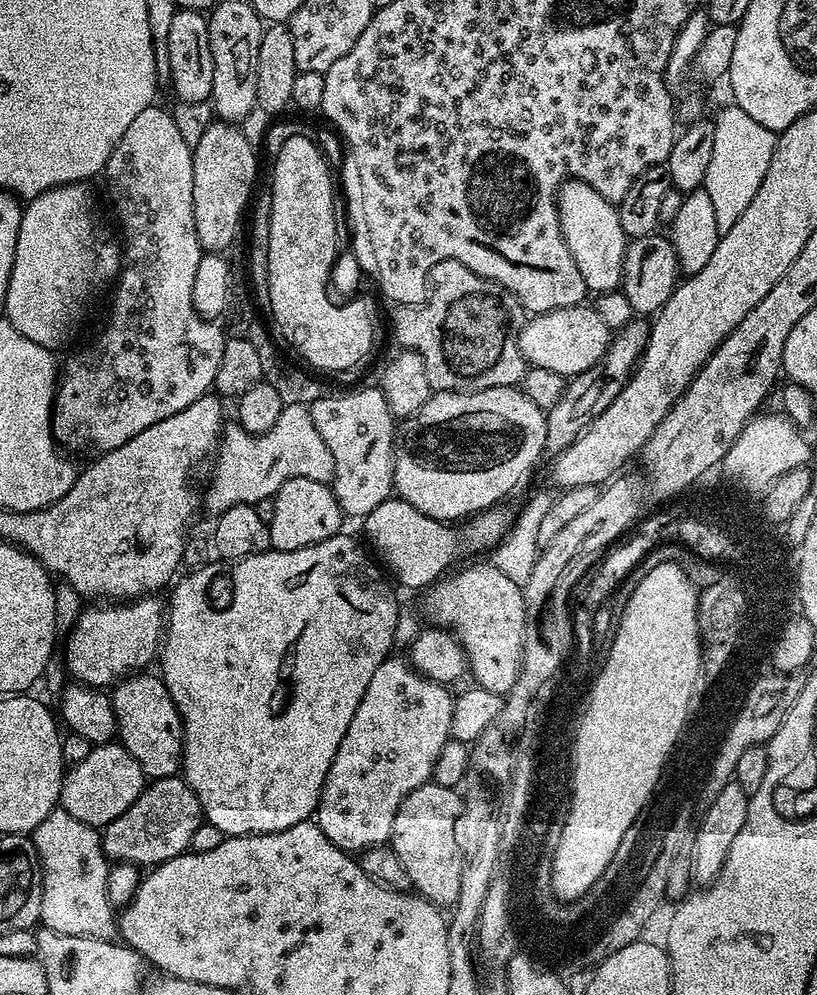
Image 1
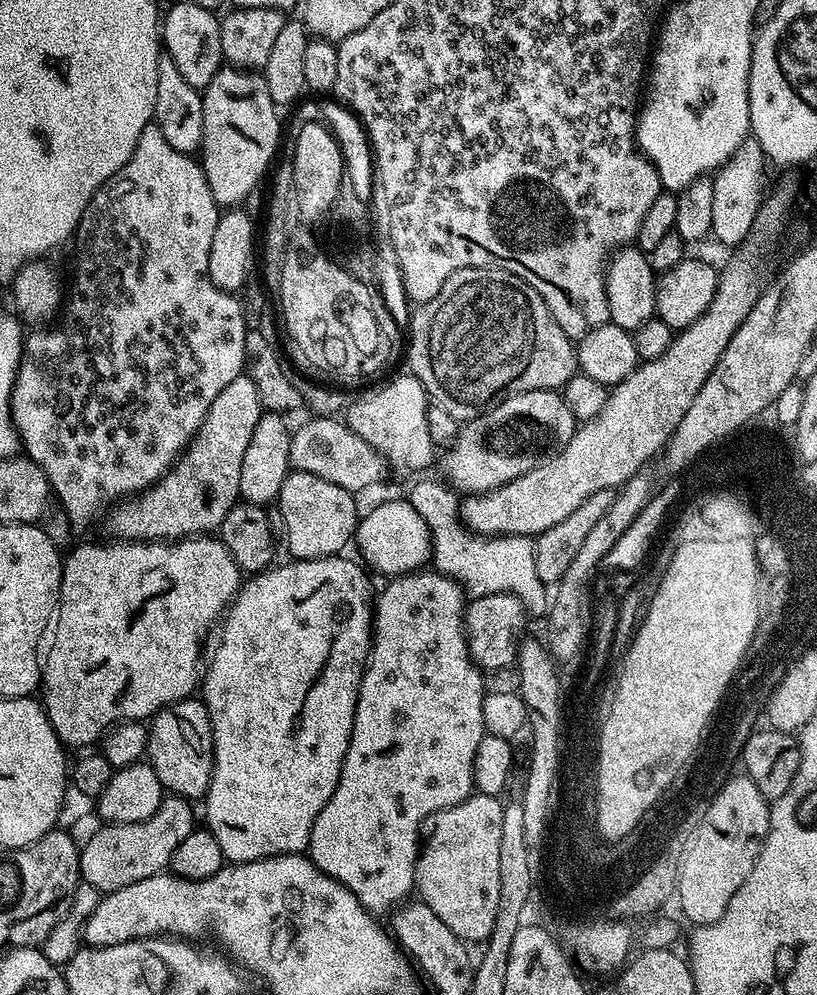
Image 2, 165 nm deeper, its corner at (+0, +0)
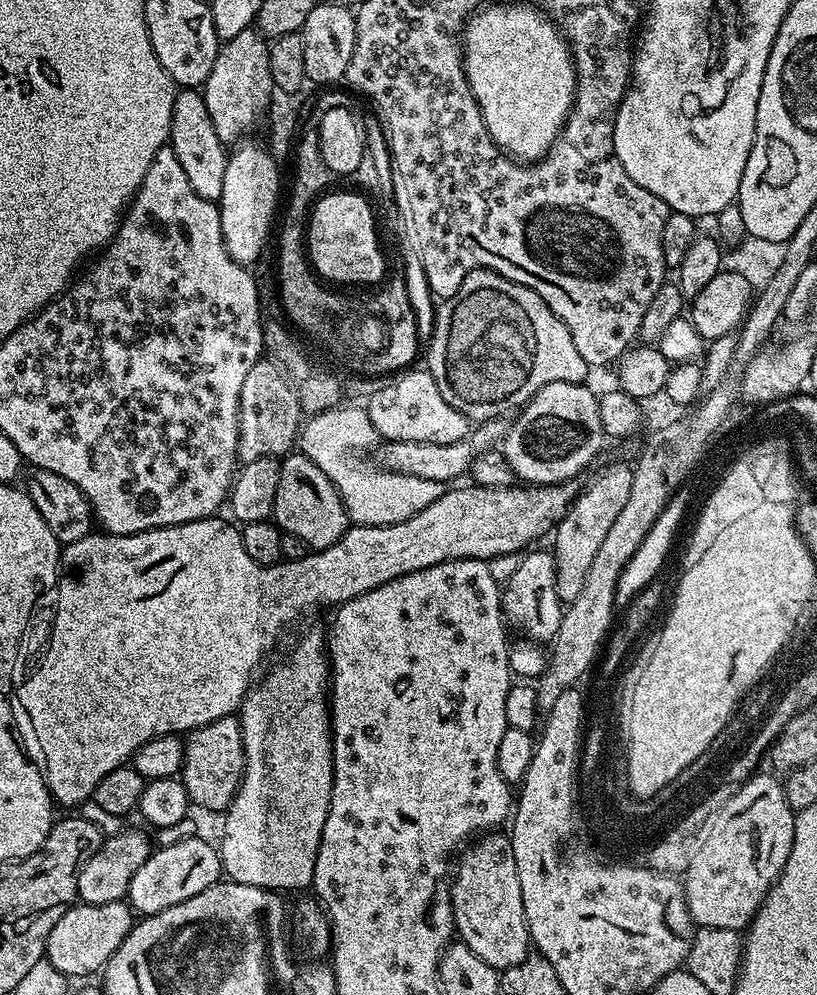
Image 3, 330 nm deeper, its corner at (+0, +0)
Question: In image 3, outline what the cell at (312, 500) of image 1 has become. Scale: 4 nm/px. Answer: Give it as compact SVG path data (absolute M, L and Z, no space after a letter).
M288 454L280 460L278 494L274 494L274 510L271 519L281 533L289 532L297 538L302 538L302 542L306 542L312 550L334 546L334 542L338 542L338 538L342 538L342 534L350 527L350 521L338 490L332 485L330 478L326 478L326 474L322 474L322 470L318 470L318 466L314 466L314 462L310 462L310 458L302 454Z

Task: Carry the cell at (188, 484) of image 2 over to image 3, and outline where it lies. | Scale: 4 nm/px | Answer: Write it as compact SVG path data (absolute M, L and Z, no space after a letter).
M262 358L254 366L250 366L250 374L246 374L246 382L242 382L238 426L240 433L236 454L241 465L267 456L283 457L291 453L297 443L302 427L300 403L287 376L277 364L267 358Z

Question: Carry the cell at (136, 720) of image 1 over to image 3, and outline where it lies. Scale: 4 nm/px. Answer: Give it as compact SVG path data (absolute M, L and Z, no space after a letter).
M235 715L218 718L187 733L183 741L184 765L180 767L178 779L186 786L189 801L208 812L227 812L244 777L244 747L239 719Z

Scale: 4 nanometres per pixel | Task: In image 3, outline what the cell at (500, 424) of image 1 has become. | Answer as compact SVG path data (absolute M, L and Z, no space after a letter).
M550 382L542 386L532 399L519 409L516 421L507 425L502 441L504 460L512 468L515 479L529 485L562 484L573 481L576 475L604 448L606 437L602 430L602 414L597 393L588 389L587 383Z

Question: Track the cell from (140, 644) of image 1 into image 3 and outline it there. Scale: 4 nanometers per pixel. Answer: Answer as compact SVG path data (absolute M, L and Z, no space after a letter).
M565 482L562 484L537 484L535 486L511 486L506 488L483 488L479 486L469 486L470 488L456 488L460 486L449 487L445 492L439 496L434 502L430 502L430 506L426 506L426 510L418 510L418 514L414 514L414 518L406 518L402 522L397 524L357 524L355 526L349 527L348 531L342 534L342 538L338 538L338 542L334 542L334 546L326 546L319 550L309 551L306 558L301 560L290 560L287 562L281 562L279 564L259 564L254 562L254 558L250 558L250 554L246 554L246 546L242 546L242 531L235 523L229 522L227 519L220 520L216 516L207 516L205 520L195 520L194 522L186 522L185 524L179 524L178 526L166 526L165 528L155 528L149 532L139 532L138 534L130 534L129 536L114 536L111 534L90 534L86 538L78 538L78 542L70 542L69 544L63 545L62 551L60 553L60 608L58 609L58 619L56 619L56 640L52 640L52 649L48 651L48 660L44 660L44 664L40 667L40 672L36 672L35 678L28 680L26 686L22 686L18 689L18 696L20 696L20 704L24 707L24 712L28 715L28 724L32 727L32 732L36 735L36 744L40 747L40 756L44 759L44 764L42 763L42 771L44 774L44 781L48 783L48 793L52 795L53 801L57 805L65 804L68 810L72 810L75 804L80 804L85 800L85 802L91 801L94 790L98 786L98 782L102 782L102 778L106 778L106 774L110 774L110 770L118 770L119 768L125 767L131 761L132 755L137 752L142 745L146 742L150 742L150 738L158 738L159 736L175 736L177 734L187 734L193 732L195 728L201 728L206 726L210 722L214 722L218 718L226 718L227 716L233 715L239 709L242 701L244 701L244 695L248 693L248 689L252 687L254 683L254 675L252 676L252 671L260 664L260 659L271 650L276 644L276 639L284 632L284 627L287 624L292 624L295 622L299 616L304 616L307 612L312 612L315 608L329 608L329 610L335 609L337 606L344 604L348 600L353 600L358 598L362 594L366 594L370 590L374 590L378 586L382 586L386 582L390 582L394 578L399 576L405 576L411 572L417 572L418 570L426 570L430 566L435 564L441 564L447 560L487 560L492 561L497 556L511 556L513 554L521 553L522 548L527 549L528 543L531 540L536 540L539 538L543 532L551 533L555 529L556 525L560 523L560 520L566 513L568 513L568 508L572 505L573 500L576 499L578 495L578 488L575 488L576 484L572 482Z

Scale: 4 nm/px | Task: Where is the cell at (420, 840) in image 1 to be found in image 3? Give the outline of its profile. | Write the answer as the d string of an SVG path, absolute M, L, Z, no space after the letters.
M500 830L493 831L484 838L489 840L479 841L481 844L477 848L469 847L469 852L464 857L459 857L450 876L455 935L459 943L474 950L474 954L478 954L482 962L497 970L518 966L530 954L528 923L522 906L518 866L514 862L512 841L502 833Z

